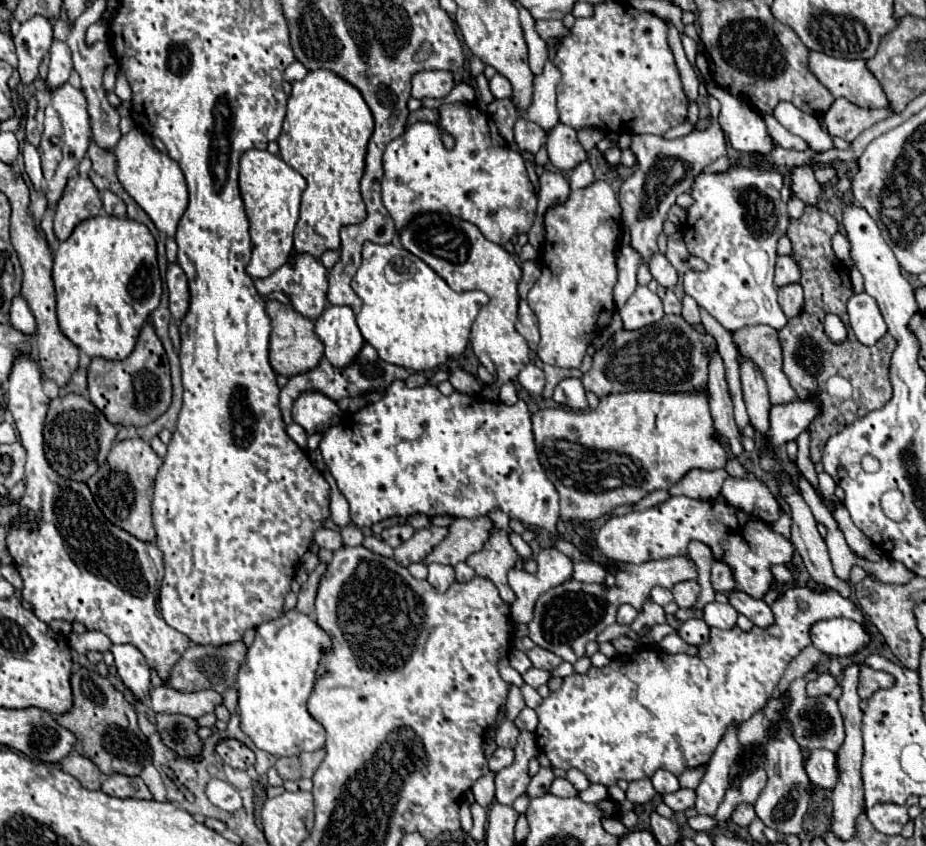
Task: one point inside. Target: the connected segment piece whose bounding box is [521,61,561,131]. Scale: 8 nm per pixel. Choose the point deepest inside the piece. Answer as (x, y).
(543, 111)

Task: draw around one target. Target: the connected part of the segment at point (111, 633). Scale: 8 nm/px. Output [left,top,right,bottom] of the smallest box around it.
[7,355,189,679]

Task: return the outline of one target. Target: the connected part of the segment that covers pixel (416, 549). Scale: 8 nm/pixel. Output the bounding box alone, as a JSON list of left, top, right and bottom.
[395,525,447,567]

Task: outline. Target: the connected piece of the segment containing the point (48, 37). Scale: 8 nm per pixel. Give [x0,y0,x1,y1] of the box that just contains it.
[15,17,53,85]

